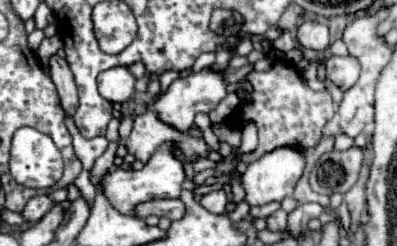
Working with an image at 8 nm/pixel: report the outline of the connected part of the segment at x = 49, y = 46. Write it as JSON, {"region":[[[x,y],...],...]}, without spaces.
{"region":[[[55,35],[55,37],[51,37],[51,39],[43,39],[41,47],[37,49],[37,57],[41,57],[41,63],[43,63],[43,67],[45,67],[47,73],[49,73],[49,63],[47,63],[49,57],[51,57],[53,53],[57,53],[61,47],[63,47],[63,41],[61,41],[59,35]]]}

